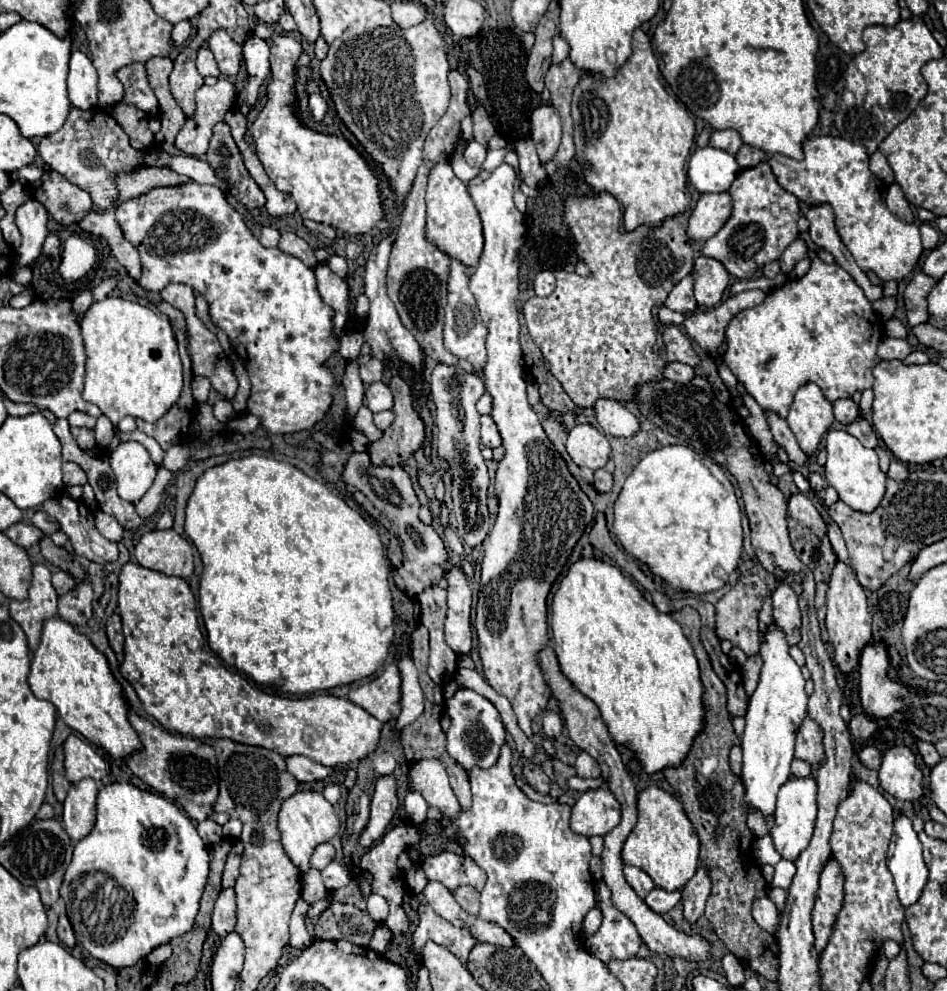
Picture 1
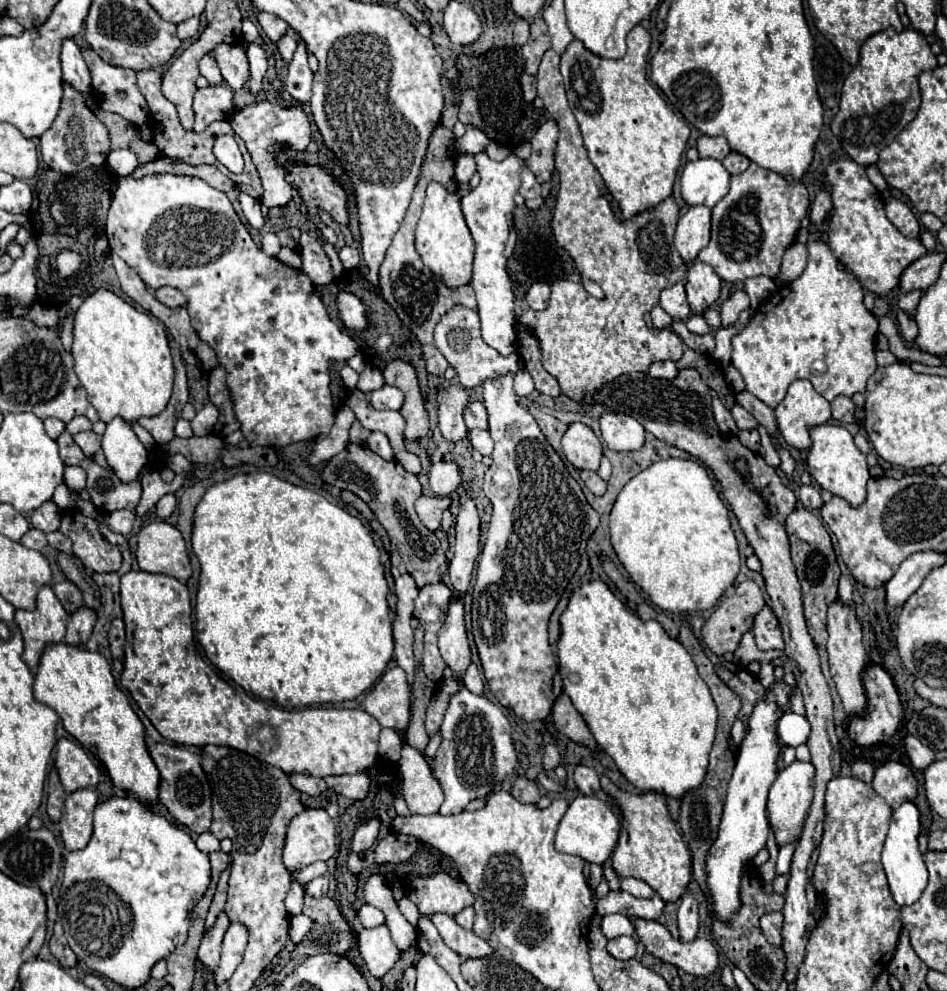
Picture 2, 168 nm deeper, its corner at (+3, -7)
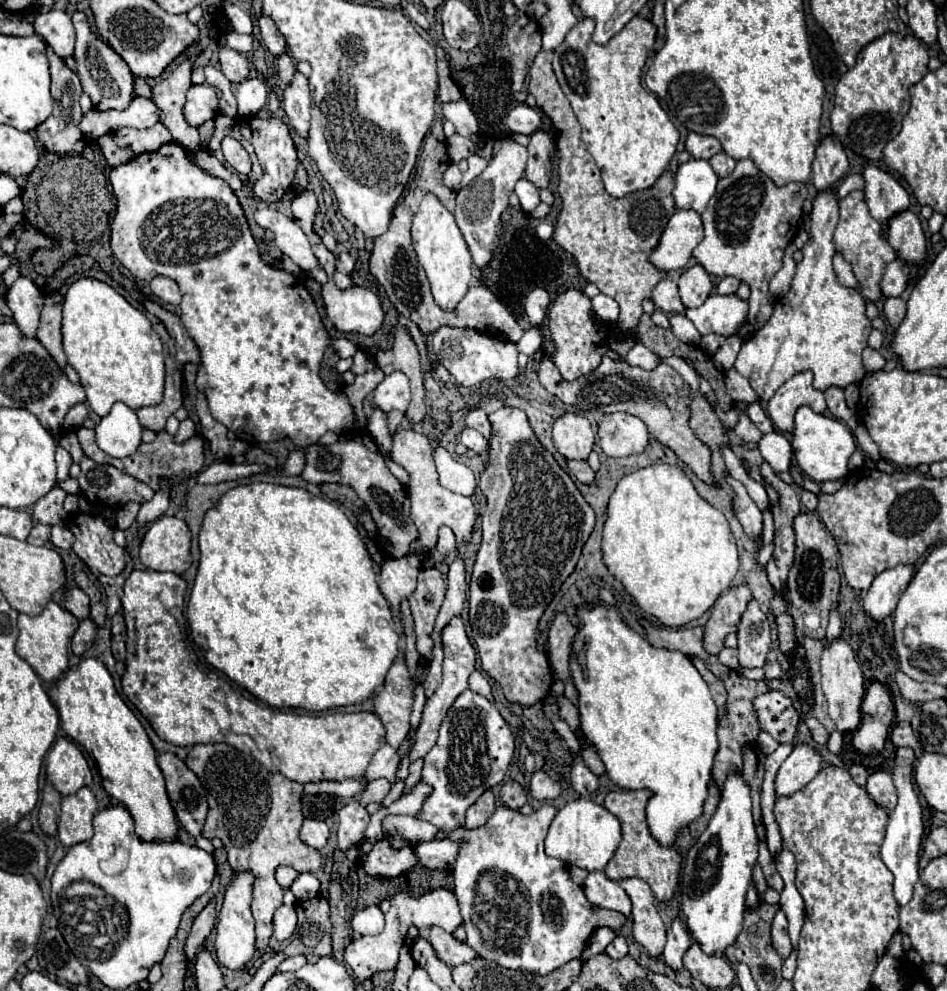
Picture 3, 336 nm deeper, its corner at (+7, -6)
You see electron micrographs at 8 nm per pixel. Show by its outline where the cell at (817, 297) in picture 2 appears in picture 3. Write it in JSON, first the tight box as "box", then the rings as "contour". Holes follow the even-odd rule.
{"box":[735,188,871,402],"contour":[[[837,188],[817,192],[811,210],[809,240],[803,246],[803,260],[797,264],[791,290],[777,300],[767,326],[757,330],[739,350],[735,370],[751,382],[761,402],[767,402],[783,382],[801,370],[811,370],[815,374],[813,386],[817,390],[827,390],[829,386],[845,388],[857,384],[865,376],[861,352],[867,348],[871,320],[865,316],[861,292],[841,286],[833,272],[833,230],[837,222]]]}

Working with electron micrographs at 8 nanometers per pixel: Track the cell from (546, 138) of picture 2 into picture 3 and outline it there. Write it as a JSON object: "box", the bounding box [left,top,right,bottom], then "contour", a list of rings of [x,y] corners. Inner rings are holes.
{"box":[525,130,555,188],"contour":[[[537,130],[535,134],[531,134],[531,142],[527,148],[529,148],[529,162],[527,162],[525,178],[533,182],[537,188],[547,188],[553,168],[551,164],[551,154],[555,150],[553,138],[547,132]]]}

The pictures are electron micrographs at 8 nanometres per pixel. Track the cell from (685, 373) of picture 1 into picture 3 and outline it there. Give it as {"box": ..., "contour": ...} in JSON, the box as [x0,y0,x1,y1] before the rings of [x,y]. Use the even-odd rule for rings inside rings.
{"box":[625,342,659,370],"contour":[[[635,342],[635,346],[627,352],[625,360],[631,366],[639,366],[639,368],[645,368],[645,370],[653,370],[659,364],[659,358],[649,348],[645,348],[641,342]]]}

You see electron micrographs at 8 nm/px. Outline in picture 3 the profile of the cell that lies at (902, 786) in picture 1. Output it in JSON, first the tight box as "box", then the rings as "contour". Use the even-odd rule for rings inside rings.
{"box":[867,772,897,810],"contour":[[[875,772],[869,776],[867,780],[867,794],[871,796],[871,800],[885,808],[885,810],[893,810],[895,802],[897,802],[897,794],[895,794],[895,786],[891,782],[891,774],[889,772]]]}

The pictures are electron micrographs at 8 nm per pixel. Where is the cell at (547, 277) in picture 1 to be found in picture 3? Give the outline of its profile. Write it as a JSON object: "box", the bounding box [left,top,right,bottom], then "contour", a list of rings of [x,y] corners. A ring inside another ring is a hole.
{"box":[525,288,551,326],"contour":[[[535,288],[535,290],[527,296],[525,314],[527,314],[531,326],[539,326],[539,324],[543,322],[549,302],[551,302],[551,296],[549,296],[549,292],[543,290],[543,288]]]}

